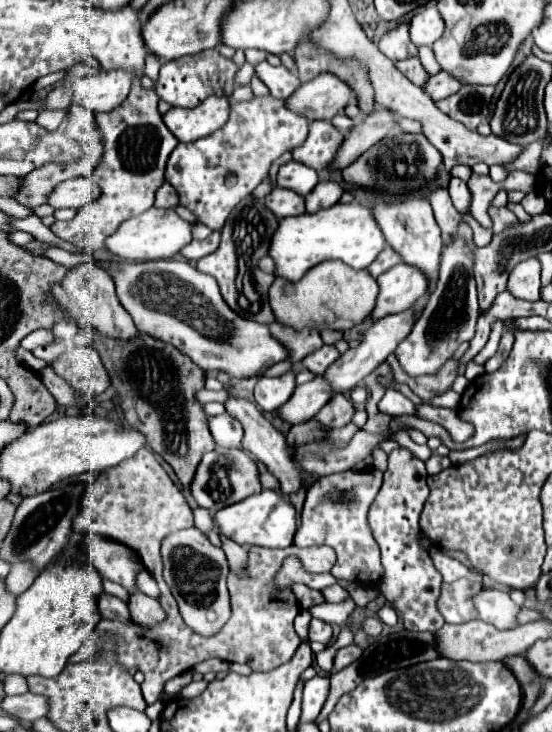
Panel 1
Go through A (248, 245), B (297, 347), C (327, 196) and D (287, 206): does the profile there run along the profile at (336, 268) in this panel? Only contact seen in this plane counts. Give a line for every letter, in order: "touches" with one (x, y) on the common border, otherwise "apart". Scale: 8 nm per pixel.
A: touches (268, 300)
B: touches (297, 329)
C: apart
D: apart

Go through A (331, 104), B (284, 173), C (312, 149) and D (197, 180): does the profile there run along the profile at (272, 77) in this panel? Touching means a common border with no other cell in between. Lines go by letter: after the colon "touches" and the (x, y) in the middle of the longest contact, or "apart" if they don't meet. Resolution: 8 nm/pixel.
A: touches (292, 92)
B: apart
C: apart
D: touches (277, 97)

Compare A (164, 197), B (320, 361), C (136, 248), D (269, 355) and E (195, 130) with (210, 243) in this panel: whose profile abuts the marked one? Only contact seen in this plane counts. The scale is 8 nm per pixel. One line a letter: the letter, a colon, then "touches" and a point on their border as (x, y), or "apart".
A: apart
B: apart
C: touches (184, 246)
D: touches (186, 260)
E: apart

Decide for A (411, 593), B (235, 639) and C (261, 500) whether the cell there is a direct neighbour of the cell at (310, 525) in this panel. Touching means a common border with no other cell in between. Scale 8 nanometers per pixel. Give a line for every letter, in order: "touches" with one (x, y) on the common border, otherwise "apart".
A: touches (372, 532)
B: touches (321, 544)
C: touches (294, 535)

